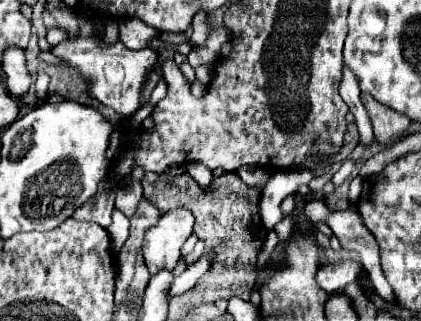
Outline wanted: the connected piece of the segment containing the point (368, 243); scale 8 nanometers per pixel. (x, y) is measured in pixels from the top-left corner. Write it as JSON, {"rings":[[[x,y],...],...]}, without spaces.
{"rings":[[[312,201],[312,203],[306,203],[304,205],[304,213],[306,217],[312,221],[312,223],[318,223],[318,221],[324,221],[328,223],[328,227],[336,233],[336,237],[340,239],[340,245],[348,251],[356,251],[360,255],[360,261],[362,261],[362,269],[364,273],[368,275],[370,283],[372,283],[372,289],[376,291],[376,295],[380,299],[384,299],[386,303],[392,303],[394,301],[394,293],[392,293],[392,287],[390,283],[386,283],[386,277],[382,275],[382,267],[380,267],[380,255],[378,255],[378,243],[374,239],[374,235],[368,231],[368,227],[362,223],[362,217],[358,215],[358,211],[354,207],[346,209],[346,211],[328,211],[324,201]]]}

